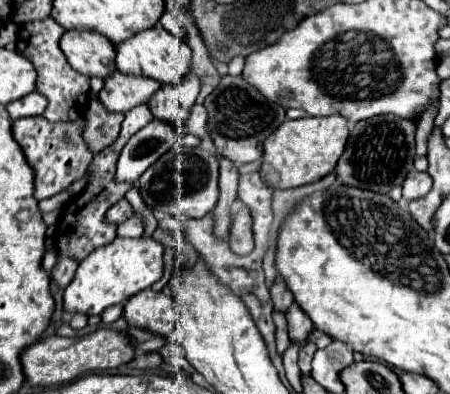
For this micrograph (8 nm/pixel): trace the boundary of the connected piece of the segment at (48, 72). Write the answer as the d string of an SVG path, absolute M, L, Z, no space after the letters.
M49 16L43 20L37 20L24 24L19 31L17 40L17 52L23 54L27 60L33 62L37 68L39 80L37 80L37 92L47 96L49 108L45 110L47 120L75 120L77 116L85 116L87 104L89 104L89 76L73 70L69 62L65 60L61 48L59 48L59 38L63 36L63 28Z

